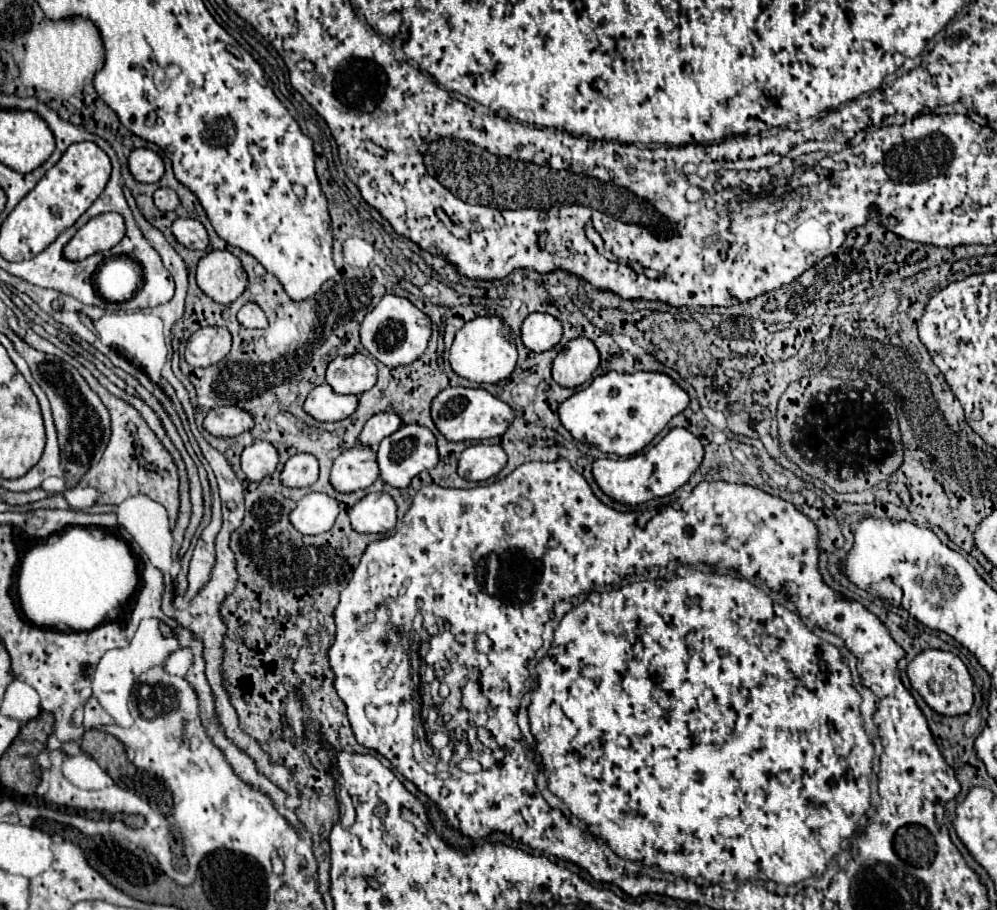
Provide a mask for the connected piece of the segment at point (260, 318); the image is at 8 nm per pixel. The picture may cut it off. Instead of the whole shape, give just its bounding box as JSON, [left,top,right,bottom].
[238,302,268,328]

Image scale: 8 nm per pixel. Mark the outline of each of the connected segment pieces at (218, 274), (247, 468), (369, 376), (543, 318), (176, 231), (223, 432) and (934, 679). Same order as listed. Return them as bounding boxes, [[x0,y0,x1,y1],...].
[[196,250,246,304],[240,440,278,482],[326,354,376,394],[520,312,562,352],[170,218,208,250],[204,406,254,438],[906,650,974,716]]

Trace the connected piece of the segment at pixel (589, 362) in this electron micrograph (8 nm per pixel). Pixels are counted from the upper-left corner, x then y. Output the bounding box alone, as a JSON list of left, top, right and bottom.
[552,338,600,388]

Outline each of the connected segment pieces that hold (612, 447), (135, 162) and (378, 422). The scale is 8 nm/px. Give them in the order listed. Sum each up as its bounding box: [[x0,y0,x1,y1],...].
[[558,372,688,456],[128,148,164,184],[358,412,402,448]]

